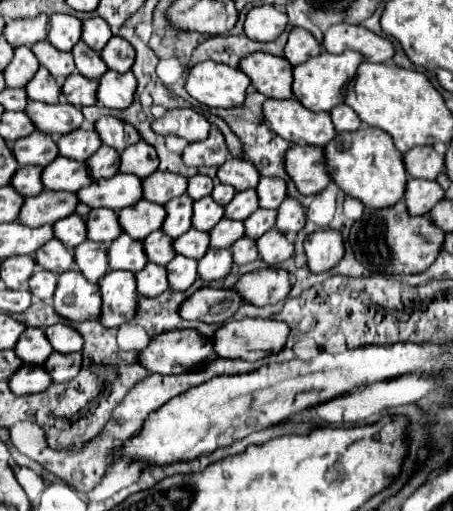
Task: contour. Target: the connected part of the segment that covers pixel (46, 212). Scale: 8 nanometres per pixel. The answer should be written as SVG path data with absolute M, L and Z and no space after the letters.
M42 191L40 195L28 197L22 205L18 221L28 227L40 227L46 223L56 223L76 211L80 199L76 193L48 193Z

